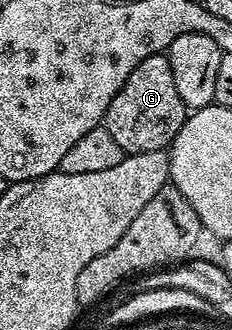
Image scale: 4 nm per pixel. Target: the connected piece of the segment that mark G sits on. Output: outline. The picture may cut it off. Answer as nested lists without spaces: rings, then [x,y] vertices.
[[[165,54],[153,55],[144,57],[144,61],[128,73],[128,81],[124,81],[120,93],[112,97],[112,105],[108,105],[104,126],[123,153],[164,151],[174,142],[176,133],[180,133],[187,114],[188,109],[176,89],[169,58]]]

